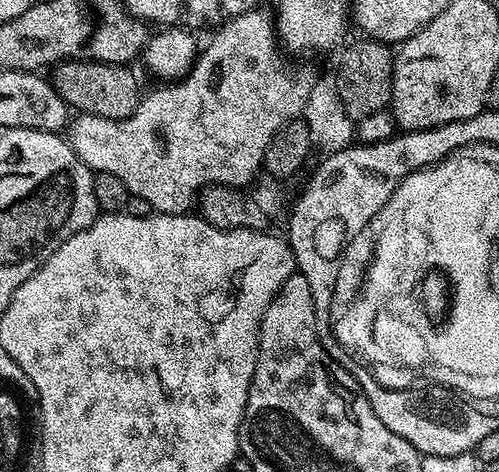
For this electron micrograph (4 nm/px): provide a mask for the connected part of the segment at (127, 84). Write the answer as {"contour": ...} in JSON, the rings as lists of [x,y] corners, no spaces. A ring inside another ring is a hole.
{"contour":[[[62,61],[51,70],[50,80],[53,87],[56,88],[56,93],[62,95],[69,110],[75,111],[77,114],[98,115],[102,119],[126,119],[130,115],[134,115],[134,111],[140,106],[142,96],[140,81],[130,70],[128,65],[107,65],[101,61]]]}

